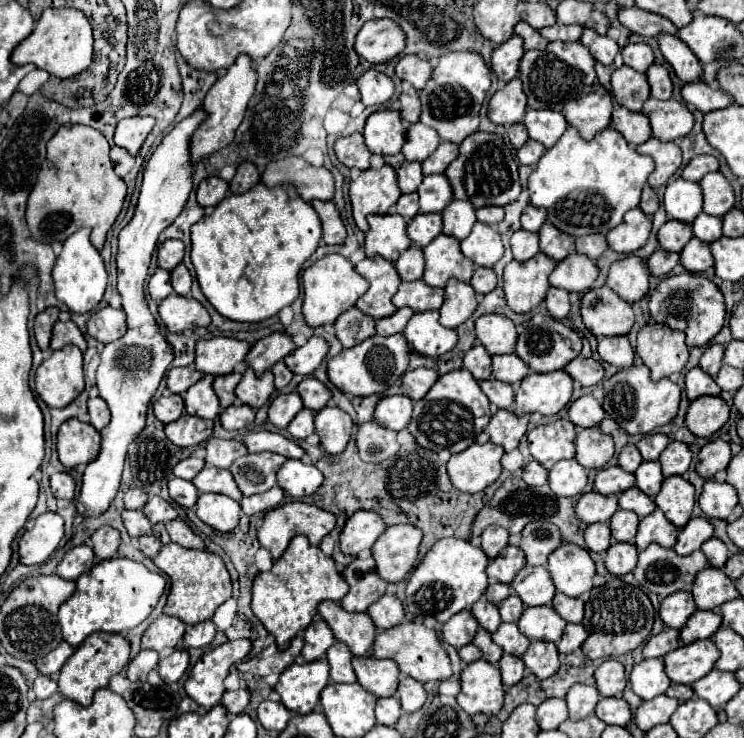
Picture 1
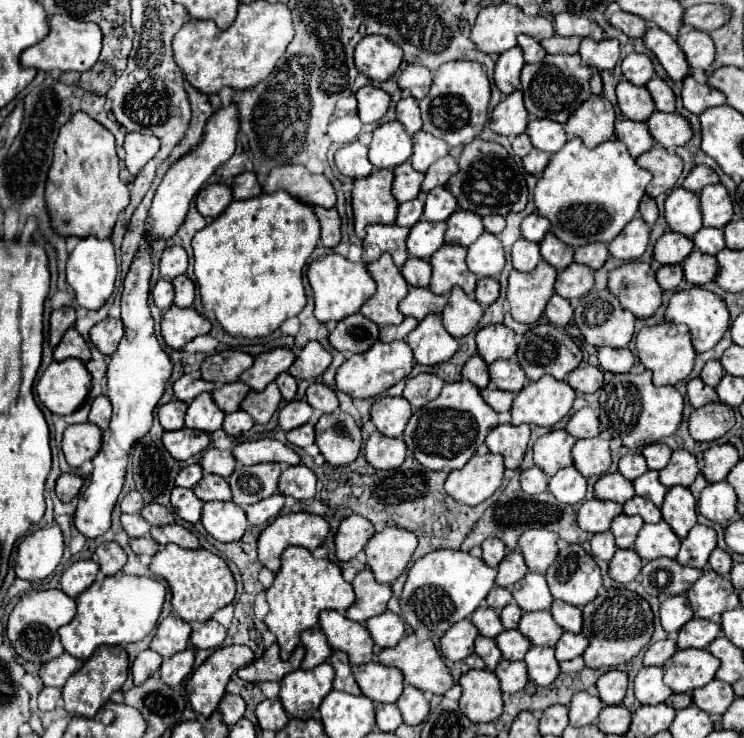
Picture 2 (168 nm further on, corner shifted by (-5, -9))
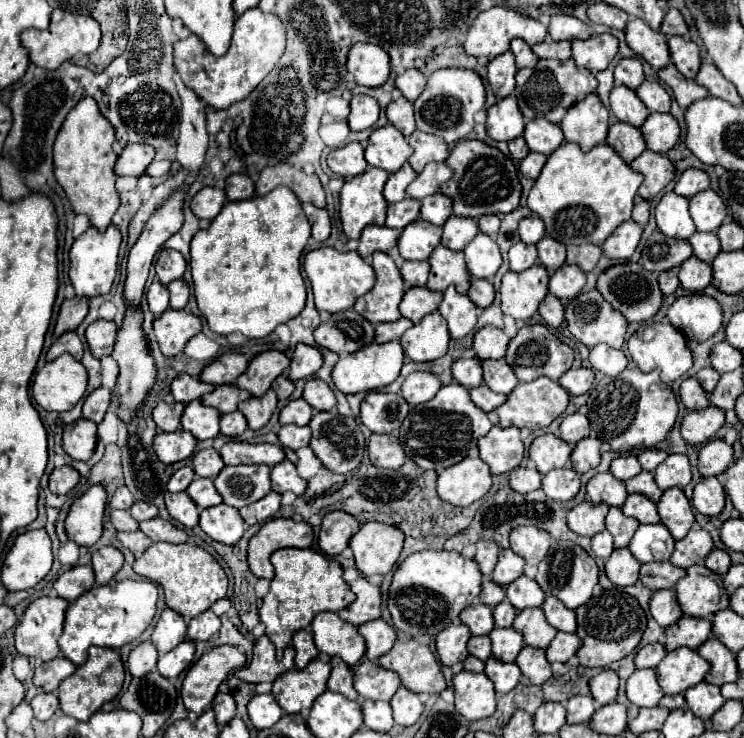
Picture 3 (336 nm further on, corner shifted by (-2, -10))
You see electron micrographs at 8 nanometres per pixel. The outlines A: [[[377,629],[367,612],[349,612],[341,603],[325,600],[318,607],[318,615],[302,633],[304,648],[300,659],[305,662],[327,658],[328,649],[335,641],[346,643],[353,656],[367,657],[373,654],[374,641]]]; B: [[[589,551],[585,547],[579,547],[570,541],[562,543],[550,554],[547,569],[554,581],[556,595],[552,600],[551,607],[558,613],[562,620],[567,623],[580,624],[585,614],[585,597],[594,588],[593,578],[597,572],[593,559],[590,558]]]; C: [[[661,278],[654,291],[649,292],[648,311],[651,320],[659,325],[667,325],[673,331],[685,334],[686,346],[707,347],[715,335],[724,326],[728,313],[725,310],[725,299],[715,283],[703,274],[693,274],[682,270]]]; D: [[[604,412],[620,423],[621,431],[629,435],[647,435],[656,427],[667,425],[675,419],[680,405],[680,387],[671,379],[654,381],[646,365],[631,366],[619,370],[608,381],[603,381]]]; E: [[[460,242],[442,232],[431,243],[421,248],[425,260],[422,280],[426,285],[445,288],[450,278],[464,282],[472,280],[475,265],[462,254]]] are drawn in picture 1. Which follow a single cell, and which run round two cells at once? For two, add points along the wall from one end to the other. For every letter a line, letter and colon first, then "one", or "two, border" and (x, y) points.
A: two, border (318, 614), (328, 625), (337, 640)
B: two, border (557, 592), (568, 596), (584, 597)
C: one
D: one
E: one

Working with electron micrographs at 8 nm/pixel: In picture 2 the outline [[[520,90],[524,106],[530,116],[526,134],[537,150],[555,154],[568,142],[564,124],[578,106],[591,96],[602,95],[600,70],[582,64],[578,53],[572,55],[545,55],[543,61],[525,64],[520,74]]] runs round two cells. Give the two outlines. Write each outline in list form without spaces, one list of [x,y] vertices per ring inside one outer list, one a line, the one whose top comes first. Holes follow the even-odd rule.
[[[578,53],[572,55],[545,55],[543,61],[525,64],[520,74],[520,90],[530,119],[549,119],[564,125],[578,106],[591,96],[602,95],[600,70],[582,64]]]
[[[530,119],[526,134],[537,150],[555,154],[563,145],[568,142],[564,125],[549,119]]]

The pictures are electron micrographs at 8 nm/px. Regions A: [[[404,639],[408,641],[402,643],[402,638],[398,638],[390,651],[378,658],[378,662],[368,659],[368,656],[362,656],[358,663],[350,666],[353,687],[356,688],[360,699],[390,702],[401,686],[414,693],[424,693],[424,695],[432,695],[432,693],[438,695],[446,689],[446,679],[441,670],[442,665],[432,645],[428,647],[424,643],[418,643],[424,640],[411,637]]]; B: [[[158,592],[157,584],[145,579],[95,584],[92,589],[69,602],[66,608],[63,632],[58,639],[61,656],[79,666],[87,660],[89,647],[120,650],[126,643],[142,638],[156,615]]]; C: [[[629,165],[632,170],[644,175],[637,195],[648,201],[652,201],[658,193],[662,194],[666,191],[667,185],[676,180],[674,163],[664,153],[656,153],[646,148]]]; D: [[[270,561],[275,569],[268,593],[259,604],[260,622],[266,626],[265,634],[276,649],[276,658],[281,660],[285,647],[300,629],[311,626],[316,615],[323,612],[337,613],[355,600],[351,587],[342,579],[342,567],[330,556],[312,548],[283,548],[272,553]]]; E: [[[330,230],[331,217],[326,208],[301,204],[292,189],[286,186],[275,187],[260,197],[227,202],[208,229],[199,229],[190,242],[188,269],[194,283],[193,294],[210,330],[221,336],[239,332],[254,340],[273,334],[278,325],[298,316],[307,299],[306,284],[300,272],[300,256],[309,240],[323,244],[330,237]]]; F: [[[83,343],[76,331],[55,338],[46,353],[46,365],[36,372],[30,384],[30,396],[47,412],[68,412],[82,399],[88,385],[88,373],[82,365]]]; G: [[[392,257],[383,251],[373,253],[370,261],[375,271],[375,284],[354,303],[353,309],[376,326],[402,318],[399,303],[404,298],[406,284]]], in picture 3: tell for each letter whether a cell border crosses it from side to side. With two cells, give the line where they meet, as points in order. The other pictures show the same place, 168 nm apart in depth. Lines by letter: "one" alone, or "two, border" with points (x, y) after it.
A: two, border (377, 663), (383, 668), (394, 671), (399, 677), (401, 685)
B: one
C: one
D: one
E: two, border (302, 204), (301, 209), (310, 226), (311, 239)
F: two, border (80, 360), (74, 358), (69, 353), (63, 353), (47, 362)
G: one

